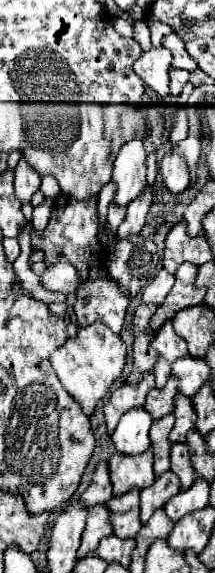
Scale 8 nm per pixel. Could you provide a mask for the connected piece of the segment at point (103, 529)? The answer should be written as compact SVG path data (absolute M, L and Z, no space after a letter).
M106 503L94 505L88 511L88 521L86 521L86 529L82 533L82 543L80 543L80 549L78 549L78 557L84 557L84 555L96 551L100 539L112 533L110 517L112 517L112 511L106 507Z

